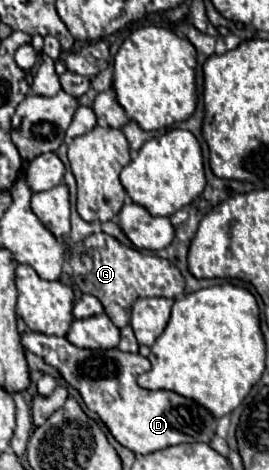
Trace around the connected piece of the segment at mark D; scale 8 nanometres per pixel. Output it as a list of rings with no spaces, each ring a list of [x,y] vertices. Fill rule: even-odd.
[[[37,332],[21,334],[21,344],[25,350],[43,358],[45,364],[55,368],[67,386],[81,394],[85,406],[101,418],[113,438],[135,454],[151,454],[155,450],[185,442],[209,442],[215,434],[215,418],[197,402],[175,392],[151,392],[137,386],[137,376],[147,372],[151,366],[141,354],[125,354],[117,348],[85,350],[73,346],[67,338]],[[103,388],[111,388],[111,402],[105,402]]]

